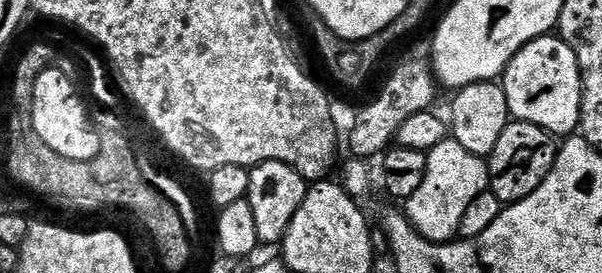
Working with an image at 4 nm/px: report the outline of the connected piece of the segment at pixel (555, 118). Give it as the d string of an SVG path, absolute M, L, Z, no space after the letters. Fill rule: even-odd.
M558 35L539 37L521 47L501 76L512 118L533 123L556 139L566 139L579 128L583 76L569 47Z

